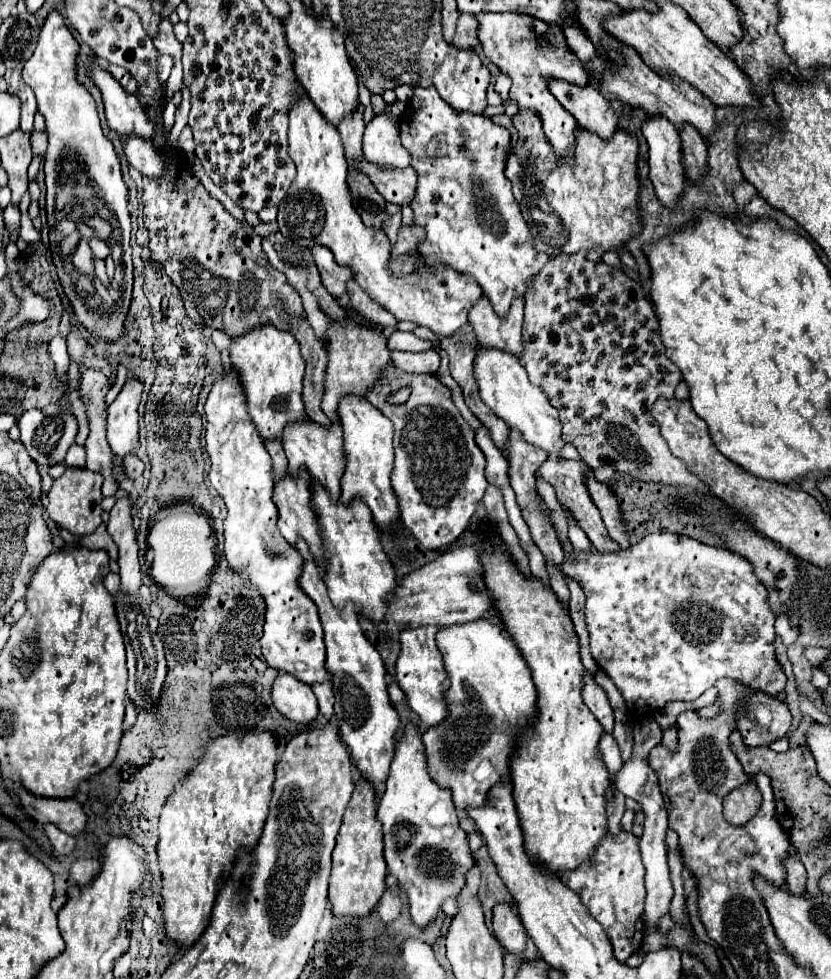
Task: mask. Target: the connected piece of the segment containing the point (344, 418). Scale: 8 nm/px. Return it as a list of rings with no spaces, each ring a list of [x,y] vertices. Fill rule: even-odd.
[[[345,397],[339,403],[339,415],[343,425],[343,441],[347,453],[347,467],[341,477],[341,501],[351,505],[353,499],[361,499],[373,513],[377,527],[391,535],[401,519],[401,509],[397,503],[397,493],[391,487],[391,471],[393,471],[393,423],[369,401],[359,397]]]

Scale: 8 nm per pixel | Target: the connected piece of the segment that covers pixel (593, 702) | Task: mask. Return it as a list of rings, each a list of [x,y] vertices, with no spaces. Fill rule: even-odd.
[[[589,671],[583,673],[583,701],[589,707],[589,711],[597,717],[597,721],[603,725],[607,733],[613,731],[613,709],[609,705],[607,693],[595,683],[593,675]]]

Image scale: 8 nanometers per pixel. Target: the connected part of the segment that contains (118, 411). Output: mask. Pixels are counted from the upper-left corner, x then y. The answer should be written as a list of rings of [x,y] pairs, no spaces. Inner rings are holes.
[[[129,375],[117,399],[109,405],[107,419],[107,441],[115,455],[125,457],[131,453],[139,441],[137,409],[143,395],[143,381],[135,375]]]

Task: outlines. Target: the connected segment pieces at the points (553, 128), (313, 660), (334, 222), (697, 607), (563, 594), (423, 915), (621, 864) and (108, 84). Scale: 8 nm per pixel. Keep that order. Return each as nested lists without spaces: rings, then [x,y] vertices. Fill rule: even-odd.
[[[481,13],[479,17],[479,41],[487,59],[491,59],[501,73],[509,75],[513,85],[509,91],[509,99],[517,103],[519,109],[537,111],[541,117],[543,131],[553,145],[555,153],[563,159],[569,157],[573,163],[573,151],[577,143],[577,121],[573,115],[561,107],[561,103],[549,91],[549,77],[565,79],[573,85],[589,85],[589,75],[583,69],[577,55],[569,49],[563,29],[559,25],[549,25],[541,19],[521,15],[521,13]]]
[[[227,369],[219,375],[219,379],[213,383],[213,389],[205,403],[205,417],[207,417],[207,455],[211,459],[211,471],[209,481],[211,487],[223,497],[227,507],[227,519],[225,519],[225,557],[229,561],[229,567],[235,573],[245,573],[249,583],[261,593],[265,601],[265,625],[263,625],[263,637],[261,637],[261,649],[263,657],[269,667],[277,671],[285,671],[295,675],[307,685],[313,685],[315,681],[327,681],[329,673],[325,671],[325,643],[323,643],[323,629],[317,613],[317,605],[301,591],[299,579],[303,571],[303,557],[299,551],[289,547],[289,543],[281,537],[277,531],[277,507],[273,503],[273,463],[265,449],[265,443],[261,441],[257,427],[253,427],[253,419],[249,419],[247,411],[247,399],[243,383],[237,375],[237,371]]]
[[[293,93],[293,103],[289,109],[289,157],[293,159],[297,167],[297,179],[295,179],[295,191],[291,185],[291,191],[287,199],[283,201],[283,207],[279,207],[279,219],[277,223],[281,225],[281,233],[295,243],[301,243],[303,247],[327,247],[331,249],[333,257],[337,263],[349,267],[355,273],[355,281],[369,293],[369,297],[385,307],[397,321],[411,321],[417,327],[427,327],[439,337],[451,337],[455,331],[459,331],[467,323],[467,315],[471,307],[481,299],[481,287],[473,283],[467,275],[459,275],[453,269],[447,267],[437,267],[433,273],[429,267],[421,267],[421,271],[415,275],[407,277],[395,277],[389,271],[389,259],[391,259],[391,245],[389,239],[383,231],[365,227],[361,221],[361,215],[353,207],[353,199],[349,195],[349,185],[347,185],[347,161],[343,155],[341,147],[341,137],[337,135],[337,129],[327,123],[327,119],[317,111],[313,101],[305,95]]]
[[[657,533],[657,535],[647,535],[639,543],[631,545],[627,551],[615,551],[615,553],[577,553],[575,551],[575,563],[569,563],[565,559],[563,571],[569,573],[581,589],[587,595],[587,605],[585,605],[585,621],[589,629],[589,639],[591,639],[591,655],[599,663],[599,667],[613,679],[617,685],[619,693],[623,695],[627,707],[637,713],[637,705],[647,705],[647,707],[657,707],[665,705],[667,701],[673,699],[697,699],[703,695],[719,677],[733,677],[753,689],[767,691],[771,695],[777,695],[785,689],[785,673],[777,667],[775,659],[775,631],[773,631],[773,613],[767,607],[767,589],[757,581],[753,575],[753,567],[749,561],[745,561],[741,555],[725,551],[721,547],[711,547],[705,543],[699,543],[695,539],[689,539],[685,535],[671,535],[671,533]]]
[[[547,563],[547,569],[549,569],[549,577],[551,577],[551,589],[559,595],[561,605],[567,609],[567,607],[569,607],[569,589],[567,589],[565,577],[563,577],[561,571],[557,571],[557,569],[551,567],[549,563]]]
[[[407,725],[405,737],[397,743],[377,819],[383,823],[387,871],[399,881],[409,899],[411,921],[419,929],[427,929],[443,915],[443,903],[449,897],[459,897],[467,871],[477,863],[469,849],[467,833],[459,827],[451,791],[437,787],[425,769],[421,733],[413,725]]]
[[[621,831],[617,839],[607,835],[597,847],[595,855],[585,865],[581,865],[577,871],[565,871],[559,877],[569,889],[573,889],[581,897],[581,901],[589,909],[589,915],[595,917],[597,923],[605,925],[615,957],[621,963],[625,963],[627,957],[639,949],[645,935],[645,923],[641,919],[645,901],[645,867],[641,863],[637,843],[639,837],[635,837],[633,833]]]
[[[99,59],[93,61],[91,75],[103,95],[105,119],[109,129],[117,131],[121,137],[141,135],[141,139],[153,139],[157,133],[157,125],[149,121],[137,97],[125,93],[123,87],[111,77],[111,73],[103,69]]]

